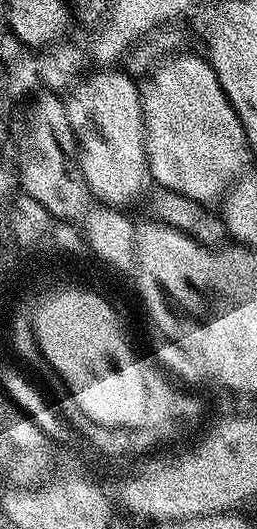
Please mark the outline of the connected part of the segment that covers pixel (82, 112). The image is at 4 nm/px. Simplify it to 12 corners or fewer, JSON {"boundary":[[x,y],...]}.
{"boundary":[[81,77],[64,107],[80,175],[128,208],[150,178],[141,87]]}

